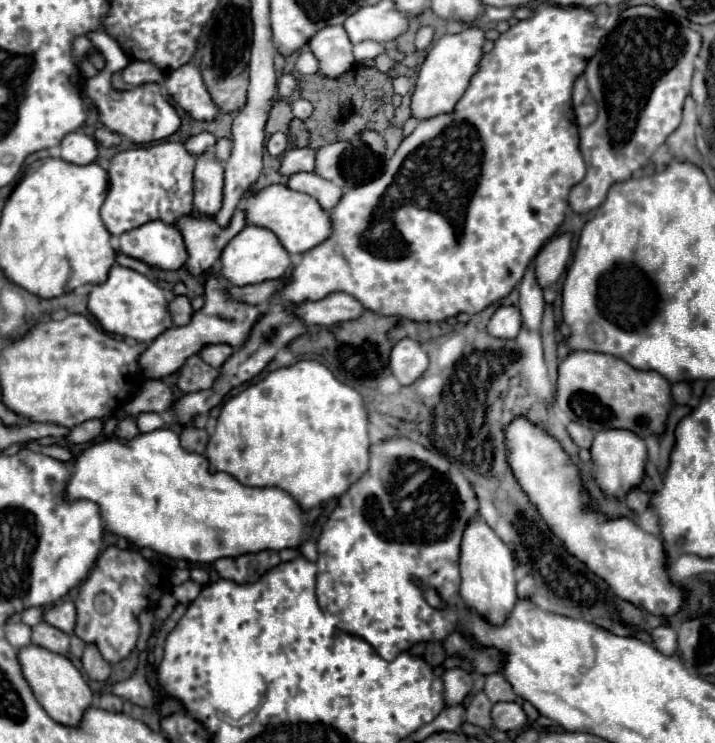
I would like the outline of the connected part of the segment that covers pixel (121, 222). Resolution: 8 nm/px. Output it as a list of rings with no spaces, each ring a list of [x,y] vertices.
[[[177,142],[119,152],[109,166],[109,192],[101,208],[107,230],[113,236],[121,236],[151,220],[177,224],[183,214],[193,214],[193,168],[195,158]]]

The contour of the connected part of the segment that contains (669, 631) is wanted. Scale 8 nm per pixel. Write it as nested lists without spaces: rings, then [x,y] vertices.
[[[667,624],[659,626],[659,628],[655,628],[651,632],[651,636],[653,636],[655,648],[661,650],[663,654],[673,656],[677,652],[677,634],[675,634],[675,630],[671,626],[667,626]]]

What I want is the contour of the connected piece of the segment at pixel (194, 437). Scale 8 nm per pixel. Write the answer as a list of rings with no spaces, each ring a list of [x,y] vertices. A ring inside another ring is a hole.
[[[183,426],[179,438],[181,438],[181,446],[185,450],[205,454],[205,448],[207,448],[207,442],[209,442],[209,434],[205,430],[195,428],[195,426]]]

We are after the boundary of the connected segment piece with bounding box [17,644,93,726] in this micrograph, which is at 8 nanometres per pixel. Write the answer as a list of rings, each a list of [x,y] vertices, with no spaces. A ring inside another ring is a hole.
[[[29,644],[19,650],[19,664],[23,670],[23,678],[31,686],[37,702],[45,708],[45,712],[59,724],[67,726],[77,726],[83,712],[91,706],[93,702],[93,692],[83,680],[81,672],[71,664],[67,656],[47,652],[45,648],[39,648],[37,644]]]

